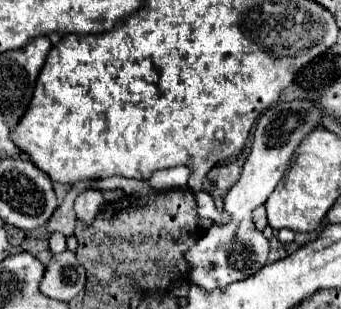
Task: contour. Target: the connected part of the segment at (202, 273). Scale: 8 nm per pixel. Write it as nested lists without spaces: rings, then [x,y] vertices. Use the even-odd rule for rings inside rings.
[[[290,101],[290,103],[276,103],[266,113],[260,115],[254,131],[252,151],[244,163],[242,175],[238,183],[228,191],[224,197],[224,211],[230,215],[226,223],[212,223],[200,239],[184,253],[186,263],[190,265],[190,283],[204,289],[224,289],[234,281],[252,277],[258,273],[270,253],[270,241],[254,227],[252,211],[266,203],[278,181],[284,177],[292,155],[306,133],[312,131],[312,127],[318,127],[318,119],[322,117],[322,111],[314,107],[310,101]]]

